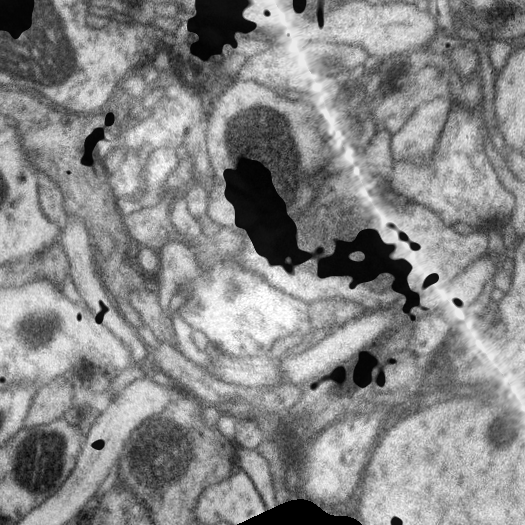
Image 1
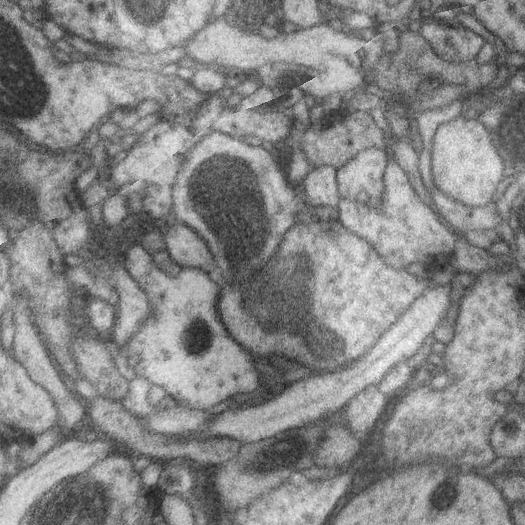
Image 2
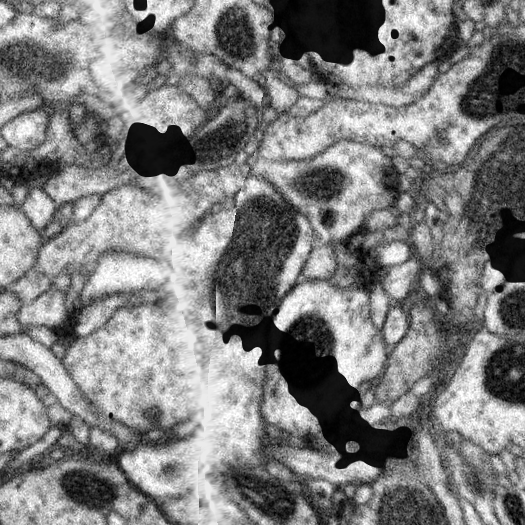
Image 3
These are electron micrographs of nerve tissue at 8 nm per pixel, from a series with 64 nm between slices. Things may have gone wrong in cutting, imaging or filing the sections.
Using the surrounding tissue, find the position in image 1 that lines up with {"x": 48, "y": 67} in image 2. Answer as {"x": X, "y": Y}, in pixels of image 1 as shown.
{"x": 77, "y": 32}

